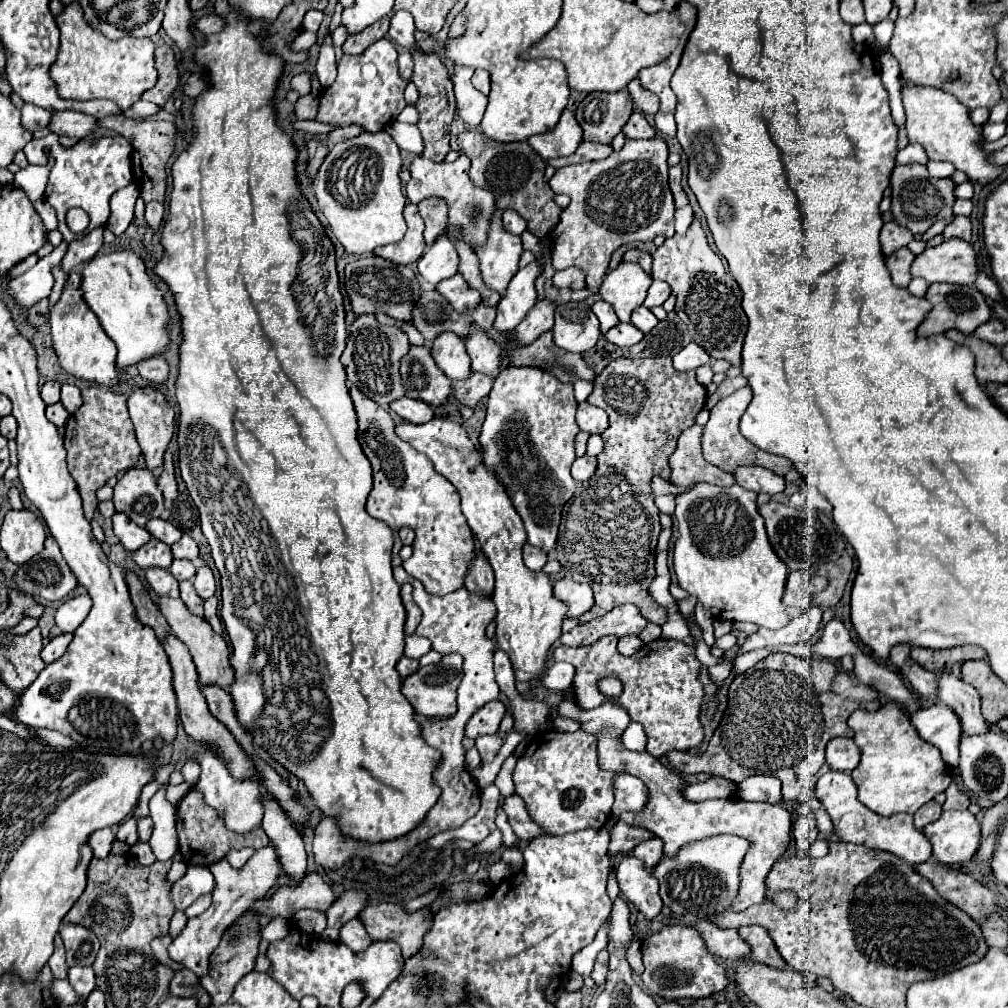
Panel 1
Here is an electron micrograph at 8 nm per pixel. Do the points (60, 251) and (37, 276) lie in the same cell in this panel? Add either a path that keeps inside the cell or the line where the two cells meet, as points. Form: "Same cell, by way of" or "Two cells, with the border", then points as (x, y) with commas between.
Same cell, by way of (45, 261)

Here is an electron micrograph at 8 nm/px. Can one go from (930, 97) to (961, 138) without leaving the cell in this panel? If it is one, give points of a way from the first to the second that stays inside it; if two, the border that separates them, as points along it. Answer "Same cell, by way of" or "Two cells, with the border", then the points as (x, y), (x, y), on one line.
Same cell, by way of (937, 122)

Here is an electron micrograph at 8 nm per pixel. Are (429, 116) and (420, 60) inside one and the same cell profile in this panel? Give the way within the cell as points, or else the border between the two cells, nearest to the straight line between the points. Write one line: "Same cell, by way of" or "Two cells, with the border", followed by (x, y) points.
Same cell, by way of (442, 103), (441, 87)

